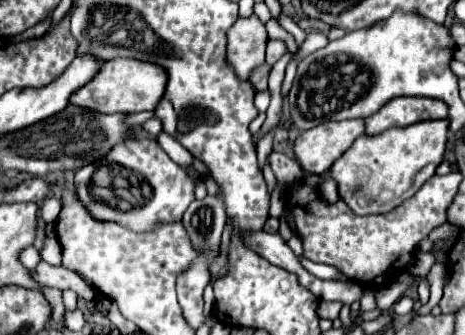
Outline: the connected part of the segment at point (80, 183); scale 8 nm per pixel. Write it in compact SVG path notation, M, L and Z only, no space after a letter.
M91 163L91 165L87 165L87 167L83 167L83 169L79 169L75 173L75 189L77 189L79 199L85 205L87 205L87 187L89 187L89 181L91 181L91 177L93 177L95 171L97 171L97 163Z

